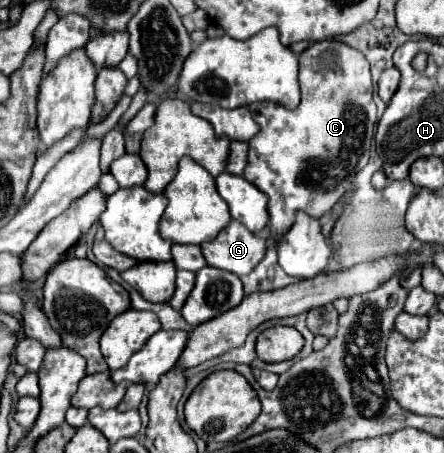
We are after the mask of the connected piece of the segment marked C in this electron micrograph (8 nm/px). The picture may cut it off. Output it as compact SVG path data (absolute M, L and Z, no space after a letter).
M332 40L312 44L298 58L302 100L296 110L286 110L274 102L254 102L248 106L260 130L248 142L248 166L244 170L244 178L268 196L268 228L272 244L278 244L282 240L282 234L290 230L290 224L294 224L298 212L310 214L312 218L322 218L326 212L334 208L340 196L354 182L358 170L362 170L368 164L368 152L376 124L370 64L366 62L362 52L346 46L344 42Z

